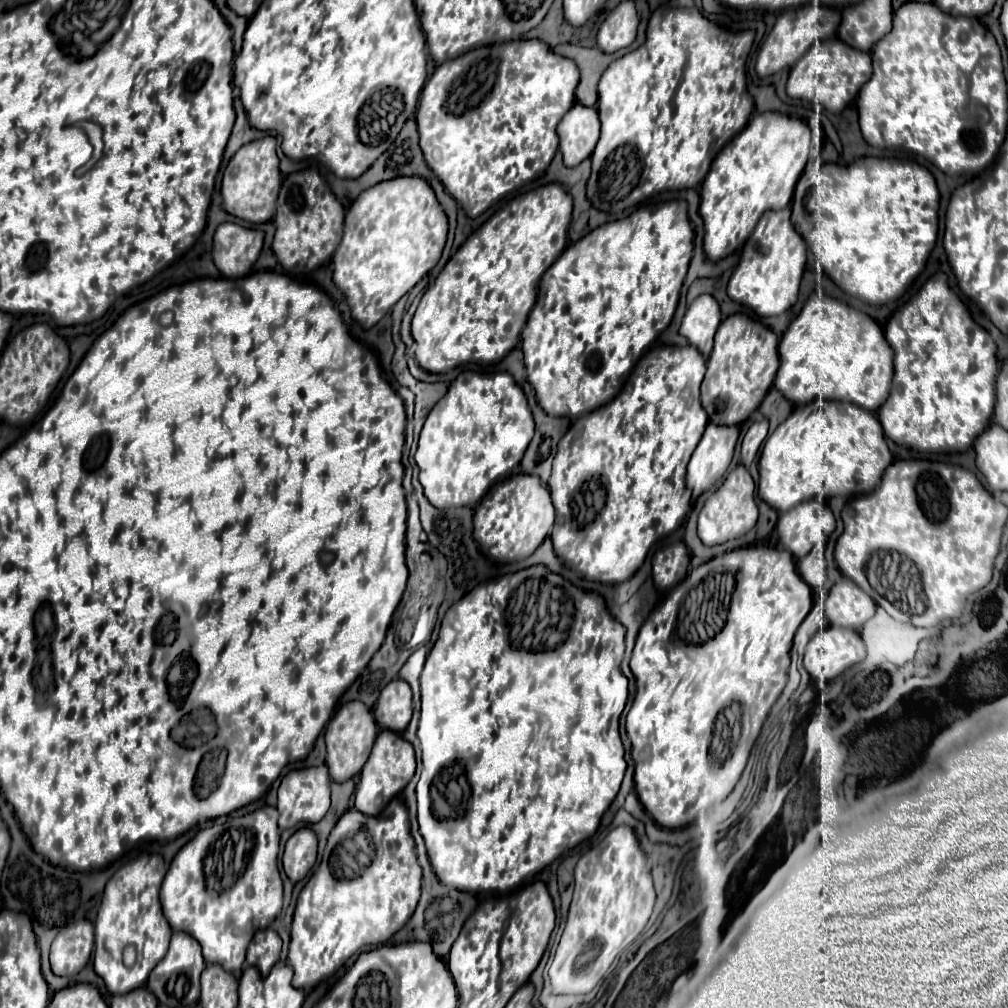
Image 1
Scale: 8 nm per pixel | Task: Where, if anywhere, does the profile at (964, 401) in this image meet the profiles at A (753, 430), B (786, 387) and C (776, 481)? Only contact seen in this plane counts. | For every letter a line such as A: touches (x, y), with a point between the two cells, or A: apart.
A: apart
B: touches (893, 366)
C: touches (881, 425)

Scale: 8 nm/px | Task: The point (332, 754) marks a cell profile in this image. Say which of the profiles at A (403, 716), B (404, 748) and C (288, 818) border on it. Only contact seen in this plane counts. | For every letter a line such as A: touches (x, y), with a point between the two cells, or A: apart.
A: touches (374, 718)
B: touches (369, 753)
C: touches (328, 771)

